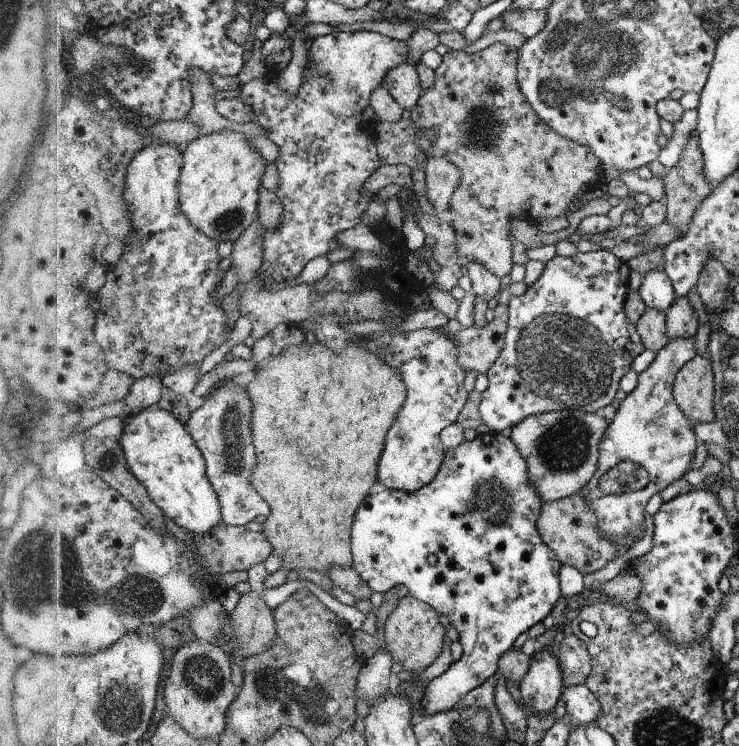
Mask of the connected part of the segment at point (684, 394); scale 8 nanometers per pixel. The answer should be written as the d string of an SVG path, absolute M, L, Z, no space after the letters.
M696 355L688 361L674 382L674 397L680 410L686 415L692 426L700 422L712 422L715 417L715 373L711 360Z

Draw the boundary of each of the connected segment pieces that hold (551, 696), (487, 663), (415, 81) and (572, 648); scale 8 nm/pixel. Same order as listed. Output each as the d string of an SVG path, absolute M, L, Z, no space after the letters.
M544 649L531 656L528 672L519 682L523 704L538 712L550 712L556 706L562 686L558 660Z
M488 432L478 434L474 440L464 441L456 448L447 449L443 458L443 464L439 466L436 476L422 489L415 493L404 493L403 491L381 488L376 494L368 497L364 504L360 505L360 514L356 514L355 526L352 529L352 554L355 554L355 565L353 569L362 577L362 580L373 590L373 592L388 592L394 586L404 584L410 595L427 602L437 613L446 615L451 626L454 626L459 634L458 644L463 646L463 653L458 661L454 661L448 670L441 676L434 678L423 689L421 708L425 714L433 715L445 713L454 709L454 704L480 686L490 676L498 672L499 658L510 650L512 643L529 628L542 623L542 620L552 612L554 604L560 598L560 582L558 582L558 570L562 563L556 558L555 551L541 538L537 522L542 512L544 502L529 477L528 462L521 454L519 447L510 437L502 433Z
M412 63L395 66L386 74L383 82L392 98L403 109L413 109L424 93L418 68Z
M568 633L557 650L560 653L565 684L572 686L584 683L592 672L587 644L575 635Z

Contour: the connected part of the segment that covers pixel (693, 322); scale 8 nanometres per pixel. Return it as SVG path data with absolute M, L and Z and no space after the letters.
M688 297L676 298L670 309L665 310L667 315L667 334L670 339L691 337L698 330L698 313L690 305Z

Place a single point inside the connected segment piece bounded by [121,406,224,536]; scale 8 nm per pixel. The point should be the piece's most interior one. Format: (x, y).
(161, 451)

